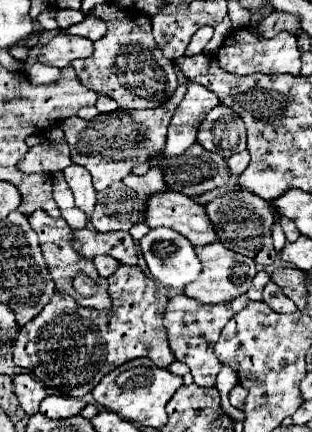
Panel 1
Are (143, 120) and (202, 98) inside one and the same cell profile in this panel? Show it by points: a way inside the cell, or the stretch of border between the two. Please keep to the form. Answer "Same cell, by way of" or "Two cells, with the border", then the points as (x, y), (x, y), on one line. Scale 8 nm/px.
Two cells, with the border (163, 152), (171, 119), (177, 107), (183, 101), (190, 82)

